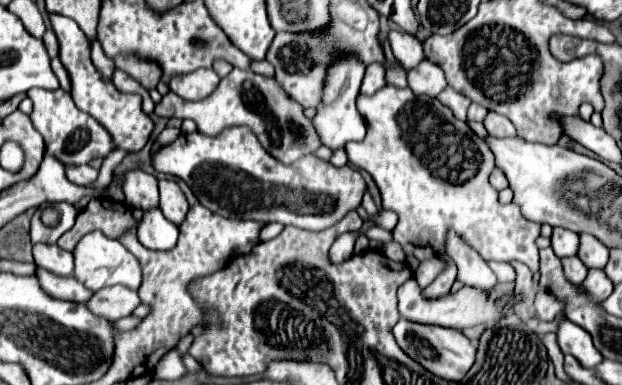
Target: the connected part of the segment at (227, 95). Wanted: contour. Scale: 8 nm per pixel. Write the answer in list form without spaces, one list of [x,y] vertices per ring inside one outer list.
[[[234,68],[220,80],[218,88],[210,96],[198,102],[184,102],[174,92],[168,92],[154,106],[154,114],[182,120],[190,118],[198,124],[198,132],[210,136],[222,132],[226,126],[248,126],[258,136],[264,150],[268,150],[284,164],[292,164],[306,154],[314,154],[320,146],[318,134],[314,132],[314,126],[310,126],[310,120],[304,116],[302,106],[294,104],[294,100],[290,100],[290,96],[286,96],[286,92],[282,92],[282,88],[278,88],[272,78],[254,74],[252,70]]]

